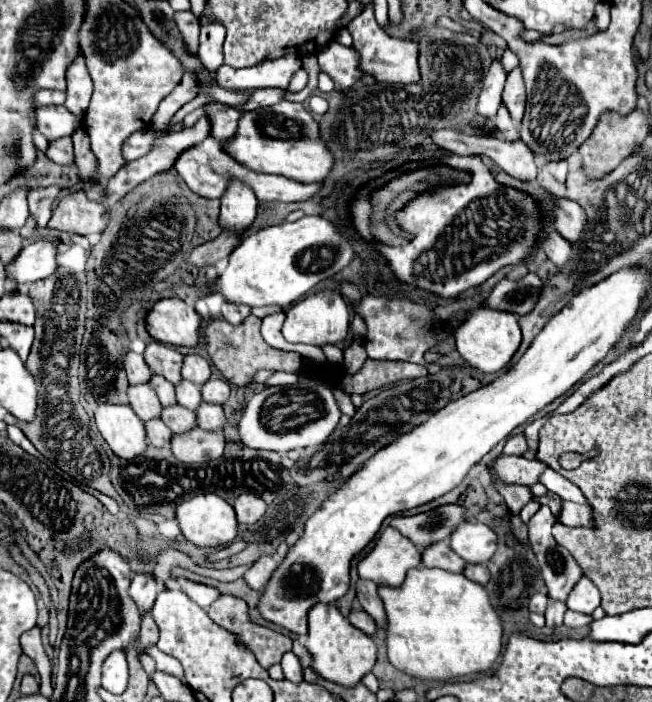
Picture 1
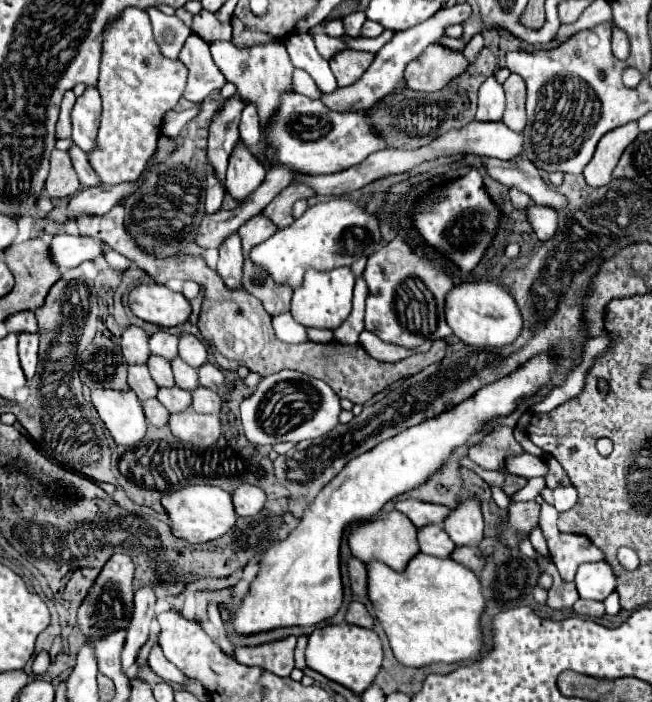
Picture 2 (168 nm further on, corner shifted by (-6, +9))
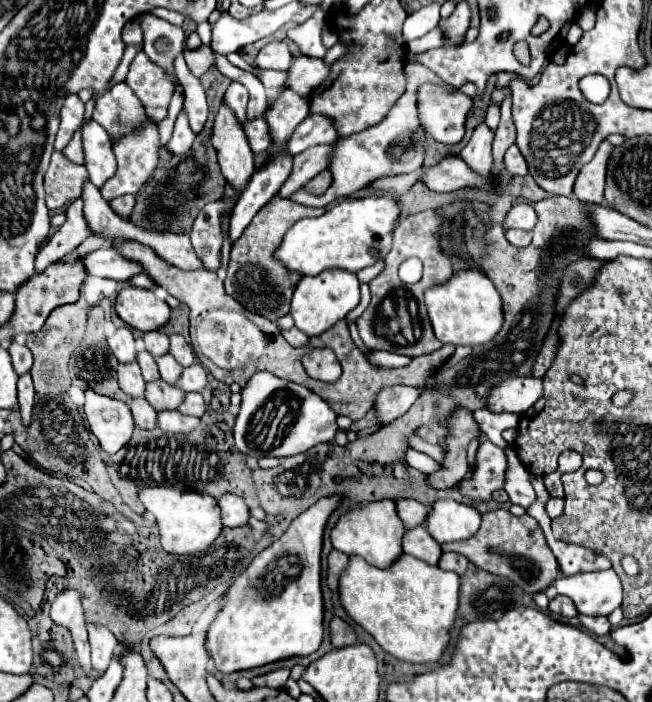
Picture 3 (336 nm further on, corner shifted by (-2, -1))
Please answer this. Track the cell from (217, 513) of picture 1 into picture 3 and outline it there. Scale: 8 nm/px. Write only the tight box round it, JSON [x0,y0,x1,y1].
[139,486,221,554]

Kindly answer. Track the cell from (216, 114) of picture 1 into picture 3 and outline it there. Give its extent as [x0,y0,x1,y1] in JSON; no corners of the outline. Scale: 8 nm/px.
[243,116,269,154]

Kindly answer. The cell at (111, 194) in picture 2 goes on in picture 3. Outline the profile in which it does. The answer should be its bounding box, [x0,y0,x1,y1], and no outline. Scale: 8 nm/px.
[35,198,91,270]

